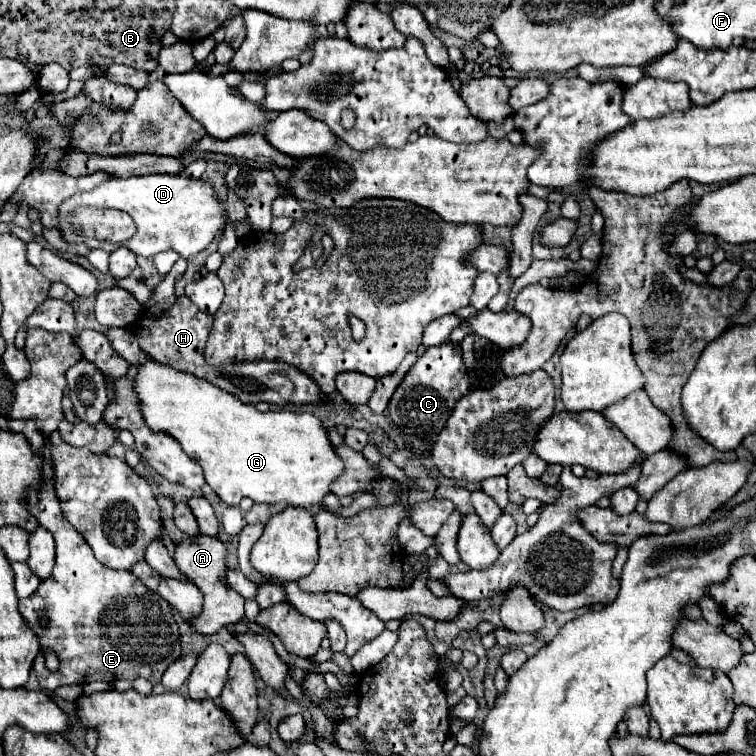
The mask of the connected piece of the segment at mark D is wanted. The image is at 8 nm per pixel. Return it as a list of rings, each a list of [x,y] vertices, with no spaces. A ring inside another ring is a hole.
[[[149,174],[117,178],[99,184],[91,192],[73,194],[61,204],[61,218],[75,206],[95,206],[95,208],[117,208],[127,212],[137,232],[133,238],[123,242],[137,256],[151,258],[165,250],[175,250],[183,258],[191,258],[203,252],[215,238],[219,230],[225,228],[225,208],[219,202],[215,188],[203,180],[191,180],[185,174]]]

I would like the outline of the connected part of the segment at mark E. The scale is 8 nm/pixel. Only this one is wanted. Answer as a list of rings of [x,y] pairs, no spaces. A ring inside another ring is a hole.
[[[41,476],[41,486],[39,488],[27,488],[25,496],[27,510],[37,518],[39,526],[49,530],[55,538],[55,568],[53,574],[43,580],[37,588],[37,592],[25,600],[19,600],[19,612],[23,620],[31,626],[35,636],[39,638],[39,644],[43,650],[53,648],[59,658],[61,666],[57,672],[49,672],[45,668],[43,652],[35,658],[35,672],[41,688],[45,690],[57,690],[59,686],[65,684],[85,684],[85,682],[115,682],[115,680],[135,680],[135,678],[147,678],[153,684],[159,684],[163,672],[167,670],[169,664],[173,664],[181,656],[181,642],[179,642],[179,628],[173,618],[173,608],[163,600],[157,592],[151,592],[141,584],[137,576],[131,572],[121,572],[121,570],[111,570],[103,566],[95,556],[89,544],[83,540],[79,532],[63,518],[57,492],[53,482],[45,480]],[[45,612],[49,618],[49,626],[41,628],[39,626],[39,614]]]

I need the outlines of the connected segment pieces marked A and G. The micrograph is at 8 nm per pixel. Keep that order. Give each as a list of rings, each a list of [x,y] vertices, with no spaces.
[[[185,536],[181,542],[175,544],[175,554],[173,560],[177,564],[177,568],[181,572],[185,572],[185,576],[199,586],[199,590],[203,592],[203,612],[199,616],[195,616],[195,620],[189,620],[191,628],[199,634],[215,634],[217,630],[237,624],[243,618],[243,602],[245,598],[241,594],[237,594],[227,582],[225,582],[225,544],[219,542],[217,538],[211,536]]]
[[[155,360],[137,364],[133,392],[139,398],[139,408],[147,426],[153,432],[163,432],[175,438],[183,452],[189,458],[195,458],[195,462],[203,468],[205,482],[227,506],[239,506],[239,500],[245,496],[261,504],[289,502],[301,508],[321,504],[329,494],[329,484],[343,472],[343,462],[335,454],[327,438],[327,430],[321,420],[309,412],[259,412],[253,404],[243,404],[241,400],[235,400],[235,396],[227,396],[221,388],[215,388],[205,380],[197,380],[187,372],[177,372],[175,368]]]

